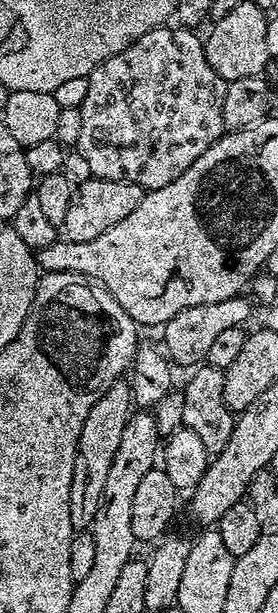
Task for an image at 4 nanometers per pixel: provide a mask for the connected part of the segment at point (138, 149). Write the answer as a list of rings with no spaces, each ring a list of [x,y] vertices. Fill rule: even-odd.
[[[176,25],[156,27],[151,29],[151,33],[143,33],[143,37],[139,37],[139,41],[127,45],[127,49],[107,57],[107,61],[103,61],[87,76],[89,80],[87,97],[83,97],[83,105],[81,106],[83,126],[79,133],[76,150],[88,162],[92,178],[106,179],[107,181],[127,181],[131,185],[139,185],[145,192],[154,191],[171,181],[175,181],[175,177],[179,177],[179,173],[183,173],[183,169],[191,169],[191,165],[195,165],[195,161],[199,161],[199,157],[203,157],[203,153],[207,153],[210,145],[221,138],[225,131],[223,125],[223,97],[225,96],[227,80],[219,77],[219,73],[215,73],[215,69],[211,69],[211,61],[207,61],[202,36],[200,34],[197,36],[197,34],[196,30],[188,27]]]

